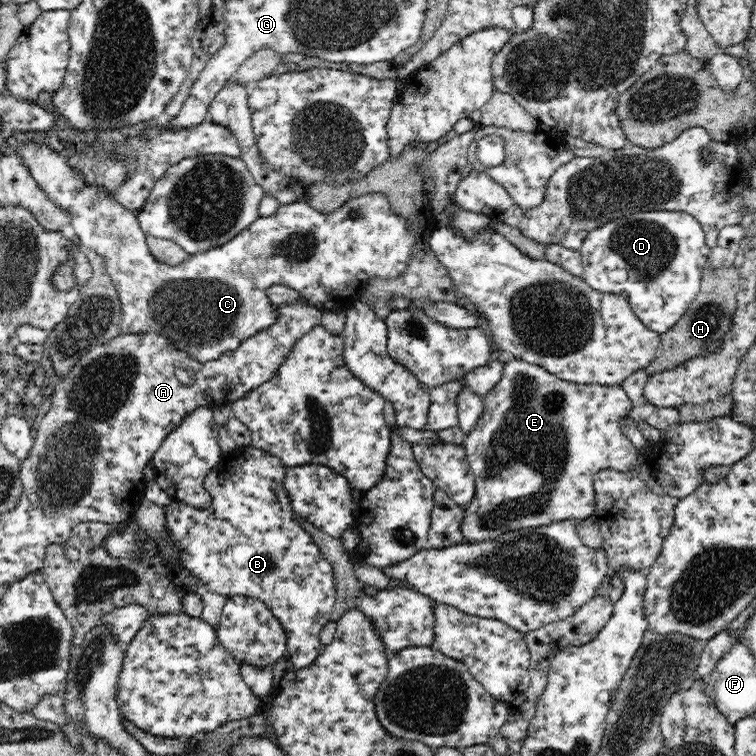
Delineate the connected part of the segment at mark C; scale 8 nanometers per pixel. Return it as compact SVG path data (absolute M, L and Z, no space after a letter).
M33 141L20 143L17 147L16 155L21 159L21 164L29 170L31 177L37 182L37 185L48 195L48 198L52 200L58 208L63 208L63 210L69 214L69 222L71 222L77 234L76 237L80 242L86 246L86 248L95 250L100 257L104 258L106 264L105 270L111 277L113 286L116 288L119 300L121 301L121 335L156 333L156 335L170 340L170 343L175 344L178 350L183 350L188 356L195 358L202 364L208 362L208 360L220 358L224 352L234 352L234 350L247 339L262 333L264 330L270 329L278 321L278 311L276 311L276 307L274 307L267 294L267 291L271 287L281 285L296 290L305 298L308 305L316 306L316 308L320 308L320 310L346 312L350 305L359 301L361 293L365 290L366 286L368 286L368 280L370 280L370 278L398 278L398 276L402 276L402 274L406 272L406 268L408 268L410 251L416 242L415 228L413 228L415 224L409 224L403 216L396 214L391 209L389 200L383 194L374 192L374 194L362 194L362 196L356 196L352 198L352 200L346 200L344 206L340 206L340 208L334 210L334 212L318 212L315 208L312 208L306 200L295 200L293 203L280 205L276 214L269 217L259 216L248 228L239 232L232 240L225 242L223 245L190 255L190 258L188 258L186 262L182 262L176 267L169 266L169 264L160 262L152 255L152 251L150 251L146 242L147 235L140 228L136 213L125 209L113 195L106 193L106 190L98 189L96 185L86 183L86 181L82 179L82 173L70 164L70 160L68 160L66 156L52 150L48 144L38 144Z

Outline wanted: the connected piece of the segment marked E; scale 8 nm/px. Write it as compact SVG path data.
M514 359L503 364L501 379L483 402L483 413L464 442L476 479L474 498L464 508L460 524L465 541L496 540L512 530L548 526L568 518L592 518L594 474L604 469L631 471L640 464L637 448L620 428L620 421L632 410L631 399L622 385L576 384L558 378L544 367Z

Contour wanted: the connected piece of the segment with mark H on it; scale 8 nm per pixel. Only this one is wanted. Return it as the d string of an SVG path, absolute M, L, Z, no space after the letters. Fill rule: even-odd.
M734 266L717 270L706 268L696 299L690 303L688 310L670 331L659 334L659 348L646 368L647 373L653 375L664 372L686 362L688 358L694 356L704 358L704 354L716 351L724 337L730 333L736 310L736 294L741 282L742 278Z

